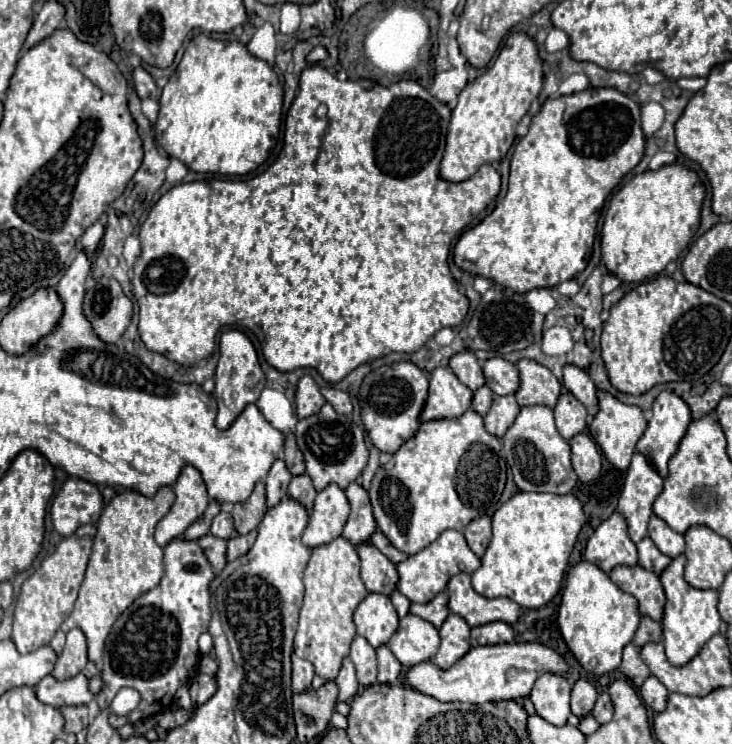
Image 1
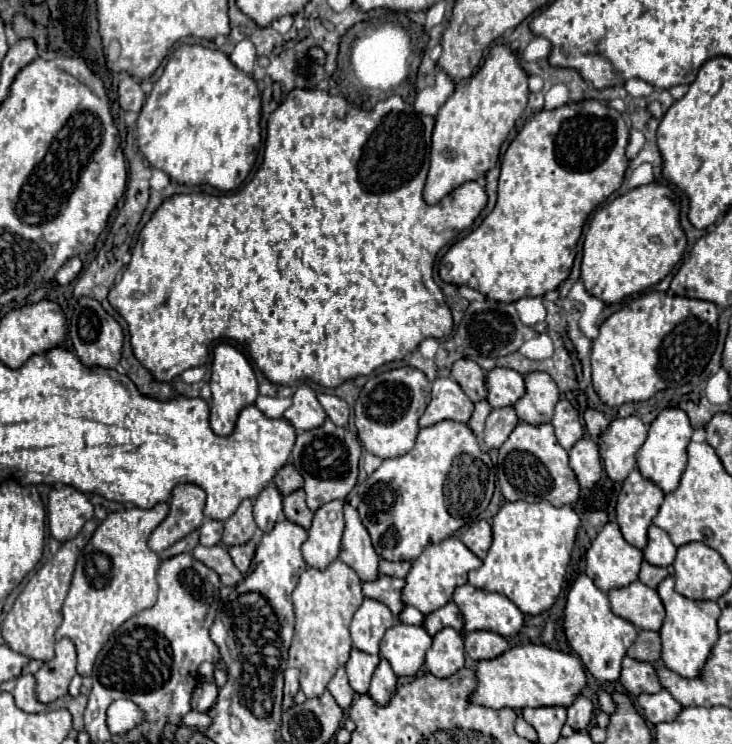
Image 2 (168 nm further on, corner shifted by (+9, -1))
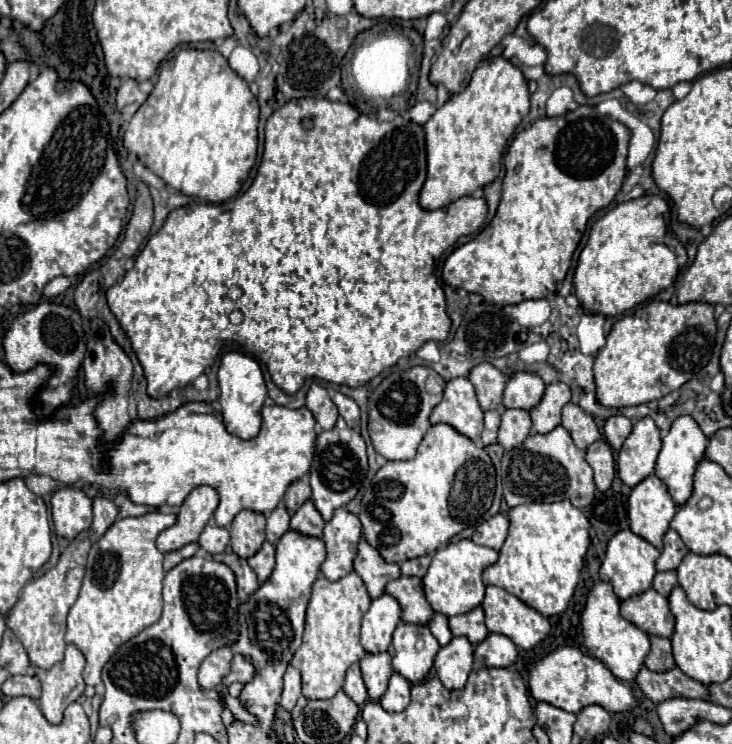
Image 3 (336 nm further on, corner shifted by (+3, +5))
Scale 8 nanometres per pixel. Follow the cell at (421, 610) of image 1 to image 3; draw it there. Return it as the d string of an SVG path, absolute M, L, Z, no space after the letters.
M480 606L466 614L450 616L450 630L454 636L466 636L474 646L490 634L484 624L484 610Z

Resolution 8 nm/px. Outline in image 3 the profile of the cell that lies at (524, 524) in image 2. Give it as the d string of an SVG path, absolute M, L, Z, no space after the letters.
M568 500L554 504L522 504L508 512L510 530L496 564L484 570L486 586L500 586L518 596L542 616L562 614L580 582L584 556L590 546L588 518Z

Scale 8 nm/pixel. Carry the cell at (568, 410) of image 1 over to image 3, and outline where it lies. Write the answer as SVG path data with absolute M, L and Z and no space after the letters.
M572 402L566 404L562 410L562 426L570 432L574 444L580 450L586 450L590 444L602 440L602 434L598 430L594 418Z

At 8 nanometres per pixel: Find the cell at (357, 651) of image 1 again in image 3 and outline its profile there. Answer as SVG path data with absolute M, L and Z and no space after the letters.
M386 652L382 654L366 654L360 662L362 668L362 676L368 688L368 696L370 700L380 700L380 696L384 696L384 692L388 690L388 680L392 676L392 664L390 664L390 656Z

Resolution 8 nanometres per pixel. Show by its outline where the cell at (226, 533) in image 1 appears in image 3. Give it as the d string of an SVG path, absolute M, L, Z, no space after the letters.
M210 522L210 524L204 528L202 536L198 538L198 544L200 544L200 548L202 548L206 554L214 556L214 554L220 554L220 552L226 550L228 540L230 540L230 532L228 532L226 528L220 528L220 526L216 526L214 522Z

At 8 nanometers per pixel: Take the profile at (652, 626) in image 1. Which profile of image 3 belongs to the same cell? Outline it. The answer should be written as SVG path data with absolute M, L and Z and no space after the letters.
M650 636L650 654L646 656L646 668L654 670L654 672L668 672L676 666L674 658L672 658L672 646L668 638L660 638L660 636Z

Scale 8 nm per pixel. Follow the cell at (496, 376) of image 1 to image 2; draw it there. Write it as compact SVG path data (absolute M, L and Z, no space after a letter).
M492 368L486 374L486 390L492 408L512 406L524 394L524 378L510 368Z

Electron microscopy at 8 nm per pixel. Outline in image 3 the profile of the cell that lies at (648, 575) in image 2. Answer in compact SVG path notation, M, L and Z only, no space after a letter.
M672 570L672 572L658 572L656 576L654 576L654 584L652 584L652 588L656 590L656 592L660 592L662 596L670 596L670 592L672 592L672 588L678 584L678 580L676 580L676 572Z

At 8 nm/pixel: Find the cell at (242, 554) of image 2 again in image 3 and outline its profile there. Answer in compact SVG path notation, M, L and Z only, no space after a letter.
M264 542L260 552L252 558L248 558L248 564L250 568L256 572L260 584L264 580L268 580L268 576L272 574L272 568L274 568L274 554L276 554L276 548L270 544L270 542Z

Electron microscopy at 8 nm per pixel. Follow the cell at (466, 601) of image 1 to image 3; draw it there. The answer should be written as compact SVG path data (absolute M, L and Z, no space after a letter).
M488 586L486 588L486 596L484 596L484 602L482 602L482 608L486 612L486 628L490 632L494 632L494 634L508 636L522 650L534 648L538 642L542 642L550 634L552 626L550 626L548 618L544 618L540 612L536 612L530 606L526 606L522 600L518 600L516 596L508 594L506 590L502 590L498 586Z

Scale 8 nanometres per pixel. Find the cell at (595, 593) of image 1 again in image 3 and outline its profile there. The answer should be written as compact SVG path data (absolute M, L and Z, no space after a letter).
M598 582L590 590L586 608L582 612L582 634L588 652L600 662L604 662L614 672L616 678L630 682L644 668L644 658L650 652L648 634L620 616L620 602L608 582Z

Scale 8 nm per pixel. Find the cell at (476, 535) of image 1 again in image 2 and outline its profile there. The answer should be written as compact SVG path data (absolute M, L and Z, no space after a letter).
M480 520L476 524L472 524L460 538L480 560L486 558L486 552L492 544L492 530L490 524L486 520Z

